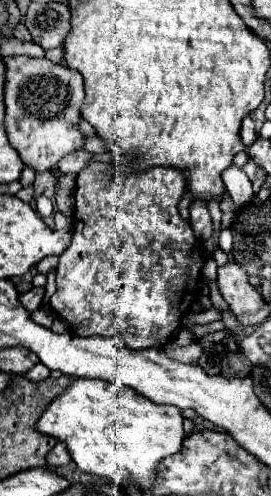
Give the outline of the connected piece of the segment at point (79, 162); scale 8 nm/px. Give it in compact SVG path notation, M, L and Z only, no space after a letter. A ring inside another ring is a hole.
M77 149L77 151L65 155L59 161L59 171L63 171L63 173L79 173L89 163L89 159L91 159L91 155L87 151Z

